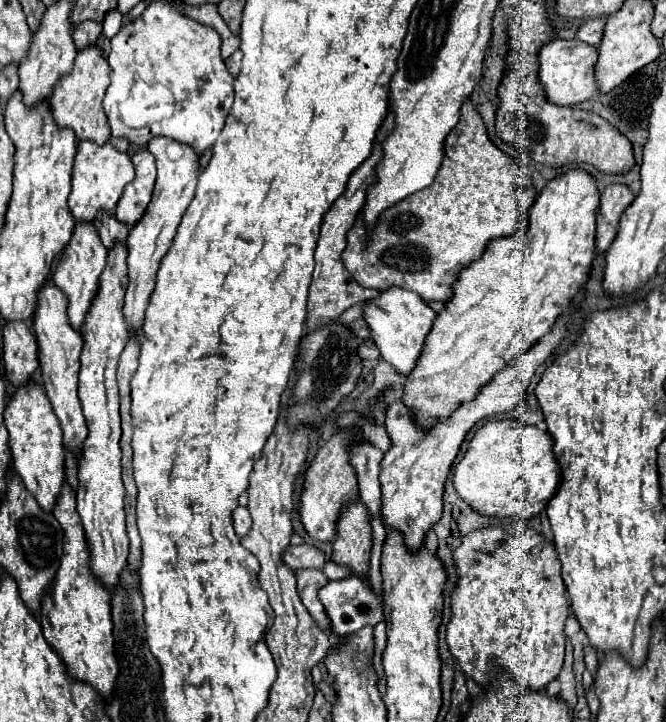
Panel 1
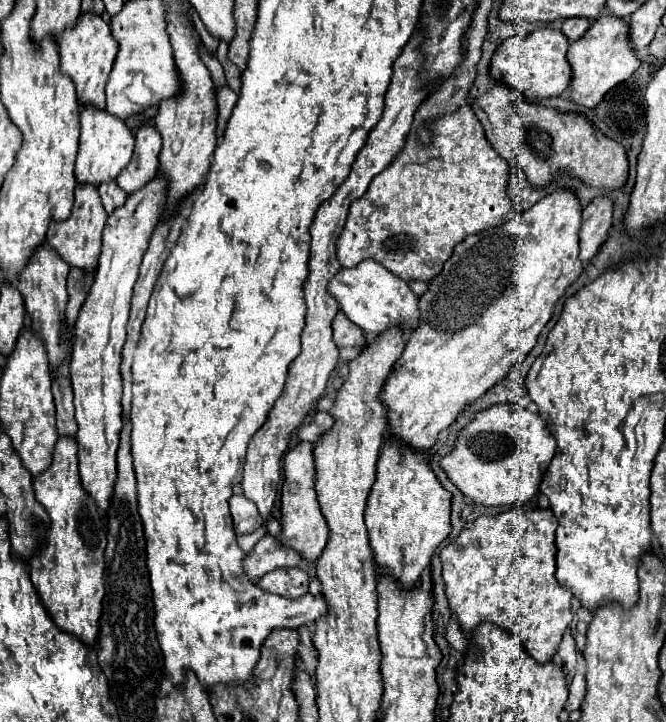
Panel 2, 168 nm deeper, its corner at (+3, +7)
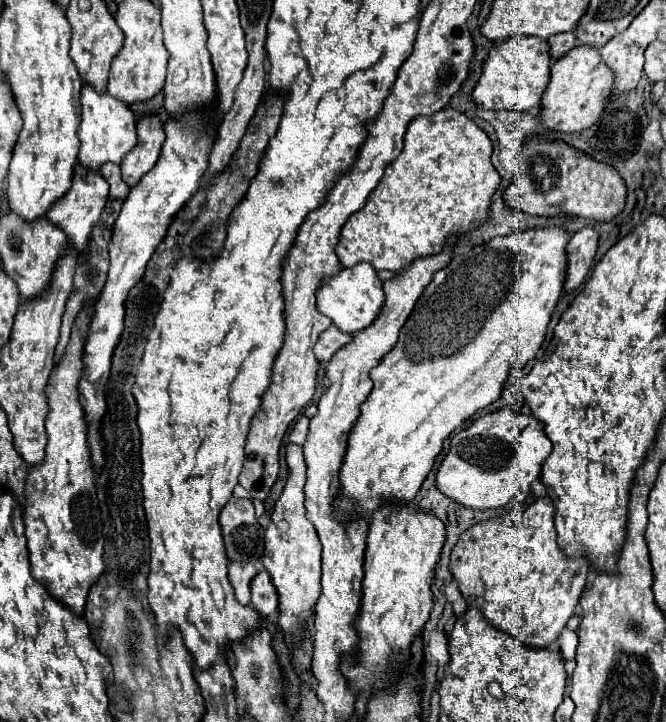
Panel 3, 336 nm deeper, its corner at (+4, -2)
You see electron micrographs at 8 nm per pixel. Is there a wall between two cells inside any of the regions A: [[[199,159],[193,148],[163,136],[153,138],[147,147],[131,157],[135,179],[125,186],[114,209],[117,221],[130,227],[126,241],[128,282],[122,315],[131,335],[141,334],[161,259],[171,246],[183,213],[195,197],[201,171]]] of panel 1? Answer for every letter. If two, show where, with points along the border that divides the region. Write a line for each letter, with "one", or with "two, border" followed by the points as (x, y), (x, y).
A: two, border (146, 147), (154, 158), (155, 180), (151, 197), (144, 212), (130, 227)

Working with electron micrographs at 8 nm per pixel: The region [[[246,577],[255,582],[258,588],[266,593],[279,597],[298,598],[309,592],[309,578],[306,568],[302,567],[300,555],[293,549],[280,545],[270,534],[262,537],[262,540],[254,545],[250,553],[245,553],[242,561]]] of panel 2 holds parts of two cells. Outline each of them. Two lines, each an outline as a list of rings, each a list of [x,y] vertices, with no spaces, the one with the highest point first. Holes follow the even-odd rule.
[[[270,534],[262,537],[262,540],[254,545],[250,553],[245,553],[242,566],[246,577],[253,582],[269,573],[277,567],[297,567],[301,565],[300,555],[293,549],[280,545]]]
[[[277,567],[255,582],[266,593],[279,597],[298,598],[309,592],[309,578],[306,568]]]

